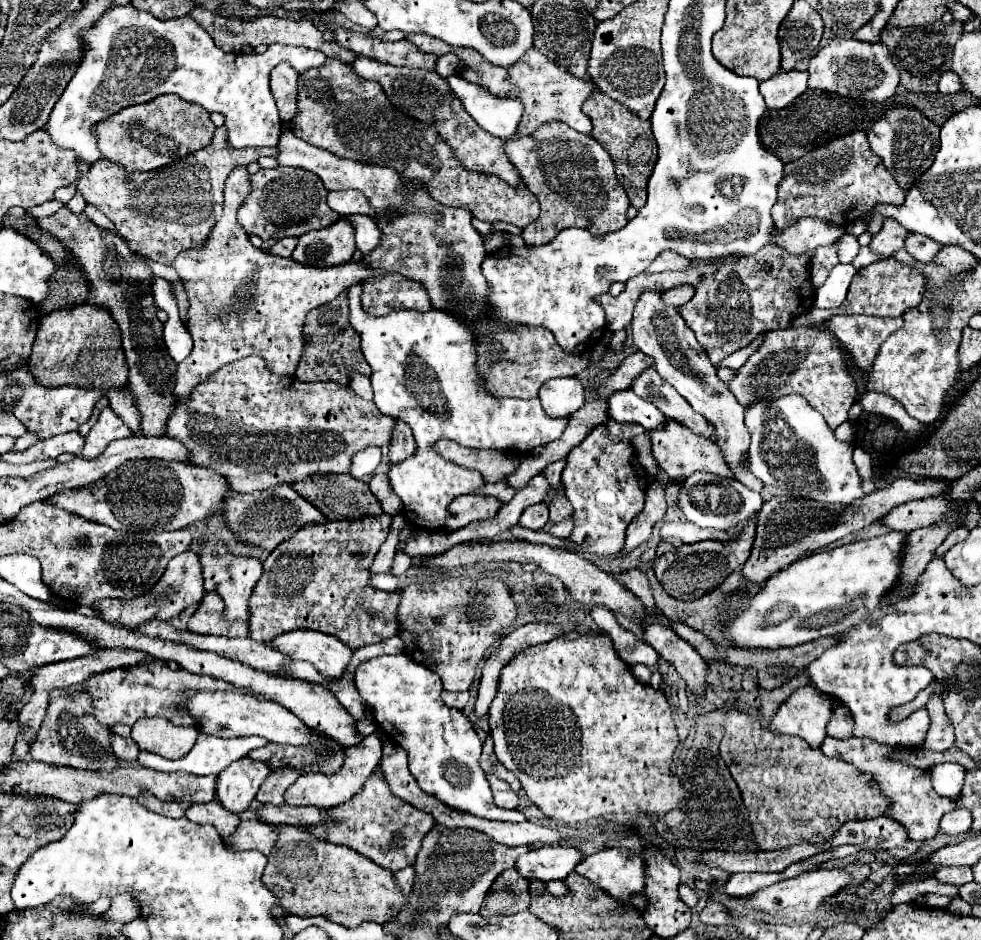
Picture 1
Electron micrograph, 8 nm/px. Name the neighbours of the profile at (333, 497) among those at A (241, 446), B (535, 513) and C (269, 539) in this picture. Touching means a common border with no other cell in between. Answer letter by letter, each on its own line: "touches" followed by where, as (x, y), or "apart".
A: touches (319, 474)
B: apart
C: touches (309, 502)

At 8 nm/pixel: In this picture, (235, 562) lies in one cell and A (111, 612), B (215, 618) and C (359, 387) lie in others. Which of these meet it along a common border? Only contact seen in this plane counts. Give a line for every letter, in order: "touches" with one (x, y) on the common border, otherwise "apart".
A: touches (202, 574)
B: touches (224, 607)
C: apart

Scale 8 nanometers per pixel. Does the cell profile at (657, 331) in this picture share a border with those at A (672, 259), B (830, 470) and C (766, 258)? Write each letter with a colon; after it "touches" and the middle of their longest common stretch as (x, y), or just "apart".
A: apart
B: touches (748, 450)
C: touches (695, 336)

